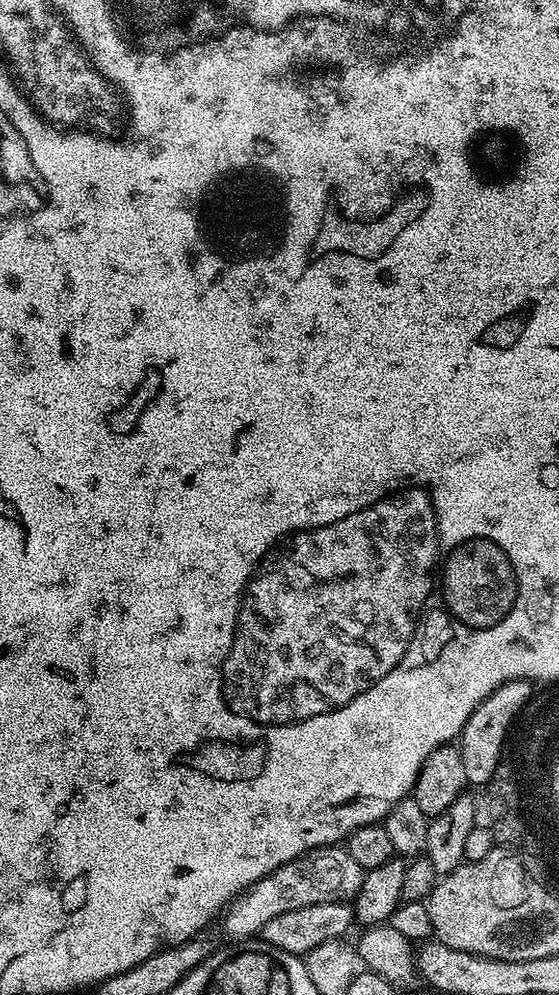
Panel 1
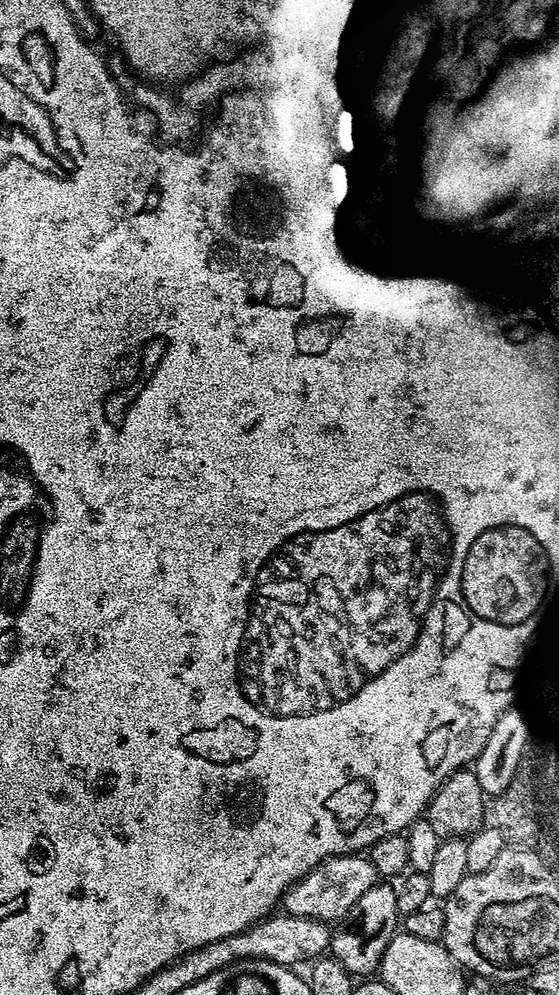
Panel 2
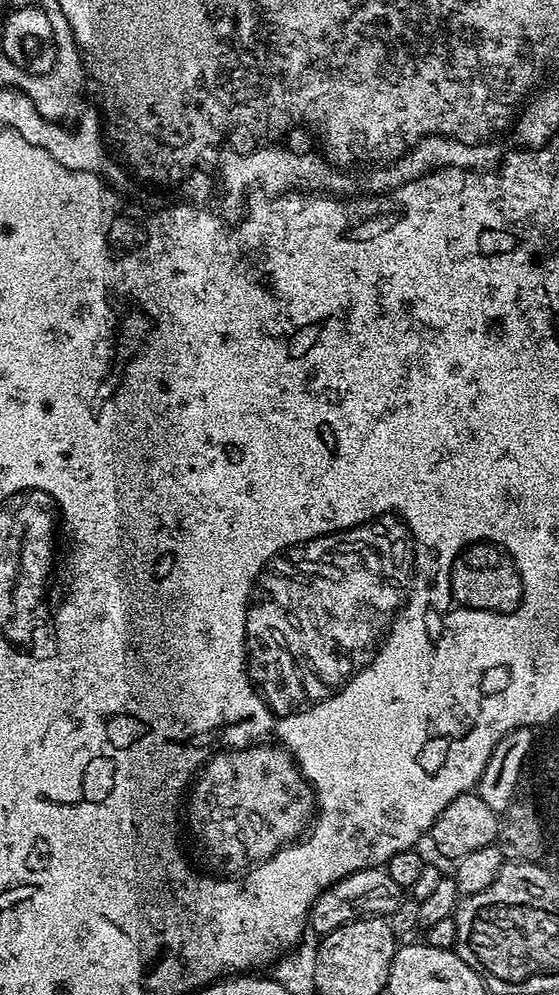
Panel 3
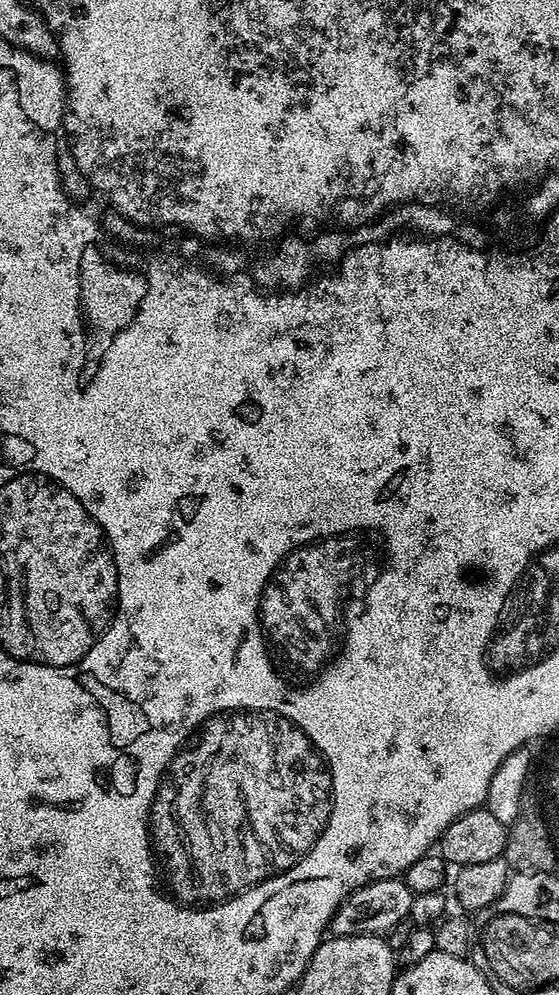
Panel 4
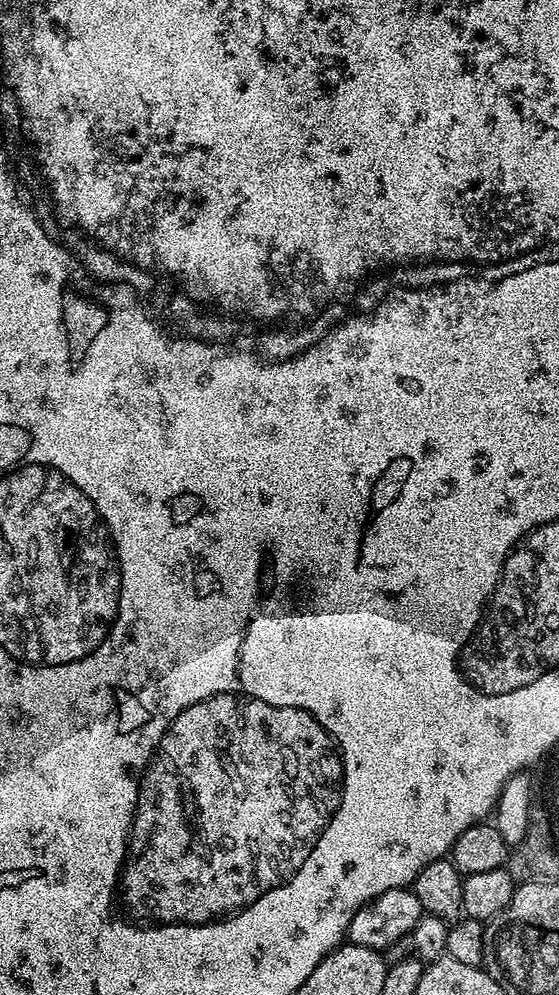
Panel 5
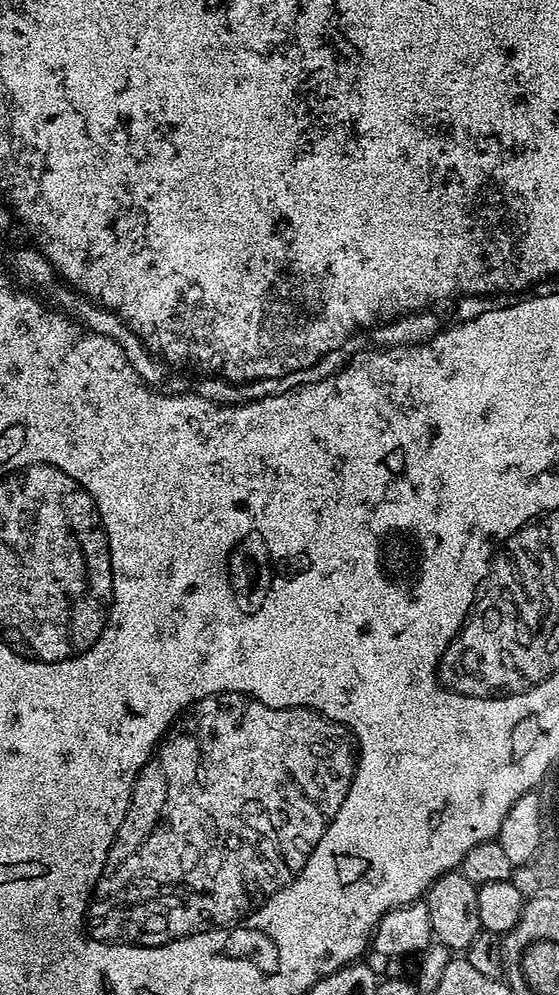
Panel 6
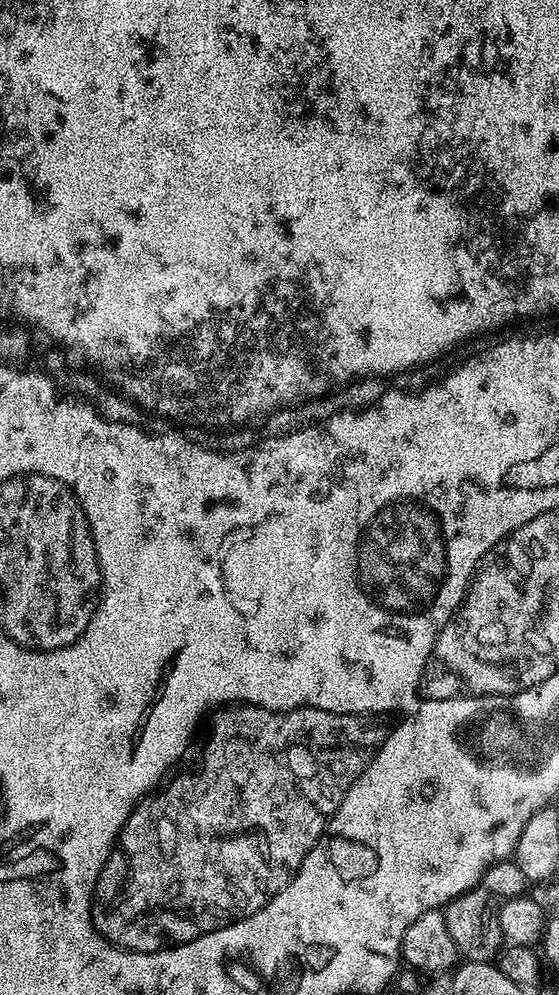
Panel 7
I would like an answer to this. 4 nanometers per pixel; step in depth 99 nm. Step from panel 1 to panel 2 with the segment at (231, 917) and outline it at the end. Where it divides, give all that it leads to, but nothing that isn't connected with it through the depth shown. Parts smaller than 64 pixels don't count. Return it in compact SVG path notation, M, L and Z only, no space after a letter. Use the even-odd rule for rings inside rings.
M367 855L332 856L314 870L301 876L282 897L282 908L290 916L309 916L315 920L333 922L344 920L348 911L356 905L368 890L378 883L374 866Z

